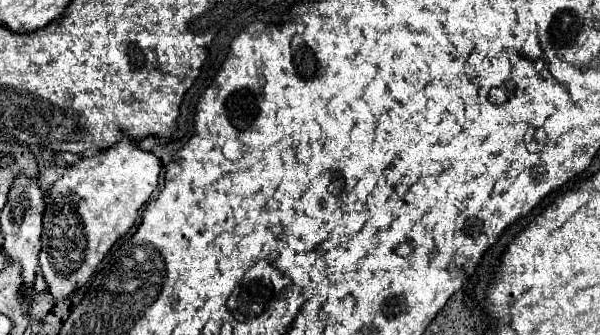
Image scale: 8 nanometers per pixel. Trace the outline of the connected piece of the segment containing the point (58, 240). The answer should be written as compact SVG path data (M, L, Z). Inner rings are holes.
M123 137L105 153L67 167L65 175L53 183L47 191L39 267L47 291L55 299L67 299L81 289L117 239L129 233L139 217L139 209L157 189L159 171L161 165L153 153L141 151L135 141Z

